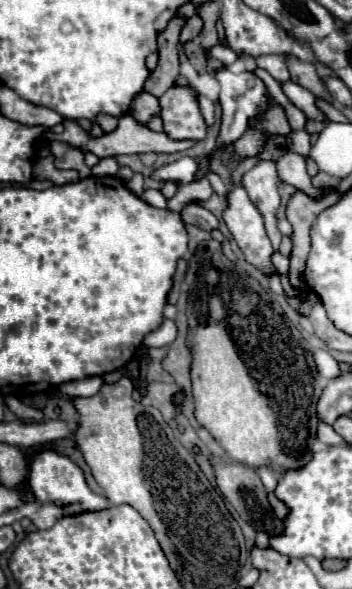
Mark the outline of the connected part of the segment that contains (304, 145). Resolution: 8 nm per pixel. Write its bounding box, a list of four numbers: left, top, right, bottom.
[288,132,310,156]

